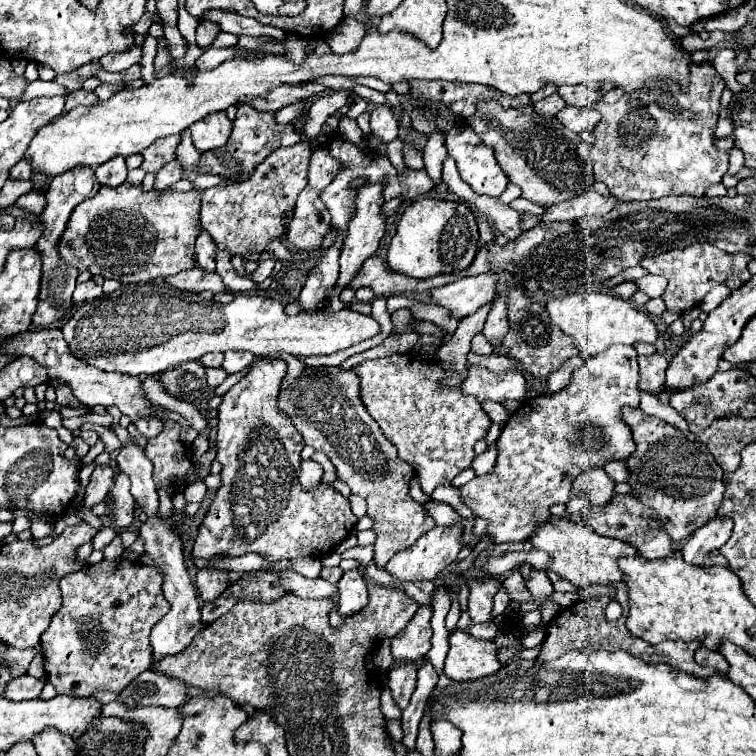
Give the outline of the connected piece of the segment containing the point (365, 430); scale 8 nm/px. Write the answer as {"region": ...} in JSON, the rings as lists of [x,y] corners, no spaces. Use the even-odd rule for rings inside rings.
{"region":[[[270,353],[269,359],[280,358],[289,365],[287,375],[283,377],[281,391],[279,391],[279,409],[293,421],[295,429],[303,435],[305,445],[313,445],[317,451],[325,453],[333,463],[339,479],[351,487],[353,493],[361,495],[367,501],[367,515],[375,521],[373,531],[377,535],[374,545],[374,561],[379,569],[387,565],[387,561],[407,547],[411,547],[423,533],[435,527],[435,521],[423,509],[421,503],[409,497],[409,479],[415,473],[409,463],[399,459],[397,449],[389,443],[375,419],[369,417],[361,395],[359,395],[359,375],[355,369],[341,369],[341,367],[307,367],[301,359],[287,353]]]}

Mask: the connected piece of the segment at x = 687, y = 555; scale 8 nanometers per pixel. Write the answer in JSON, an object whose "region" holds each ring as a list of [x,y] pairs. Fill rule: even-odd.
{"region":[[[711,519],[701,529],[697,529],[691,539],[683,545],[681,555],[693,567],[703,567],[703,561],[709,557],[711,551],[721,549],[721,545],[729,539],[733,529],[731,519]]]}

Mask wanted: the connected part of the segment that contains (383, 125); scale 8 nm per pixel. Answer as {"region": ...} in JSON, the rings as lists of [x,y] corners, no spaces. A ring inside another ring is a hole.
{"region":[[[377,105],[371,111],[371,129],[373,129],[373,135],[383,139],[383,143],[389,143],[399,135],[397,117],[389,105]]]}

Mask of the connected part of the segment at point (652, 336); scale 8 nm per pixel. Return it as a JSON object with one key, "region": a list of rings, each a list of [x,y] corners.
{"region":[[[587,291],[581,295],[557,297],[557,299],[551,299],[545,305],[545,309],[549,313],[551,323],[557,325],[565,335],[573,337],[583,359],[589,359],[589,357],[603,353],[613,343],[621,343],[621,345],[649,343],[649,345],[655,345],[655,341],[657,341],[655,323],[643,311],[633,307],[629,301],[615,297],[615,295],[609,295],[609,293]]]}

